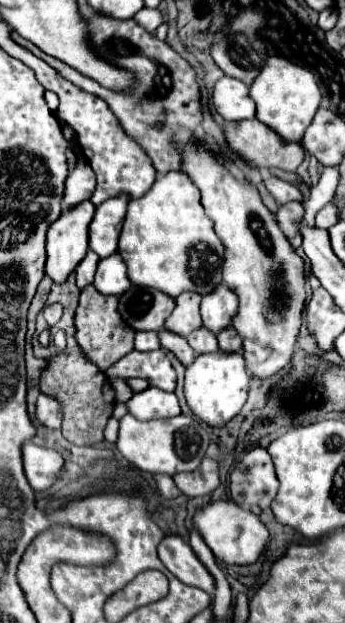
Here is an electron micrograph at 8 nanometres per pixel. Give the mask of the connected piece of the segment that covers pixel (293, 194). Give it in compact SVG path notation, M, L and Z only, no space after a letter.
M271 175L271 177L265 181L265 187L269 189L269 193L275 197L275 201L277 201L279 205L285 205L285 203L289 203L289 201L299 201L299 203L303 203L303 193L299 191L299 187L297 187L295 183L289 183L289 181L283 181L283 179Z

